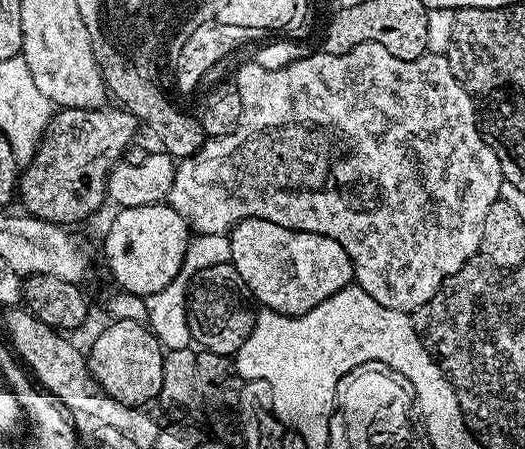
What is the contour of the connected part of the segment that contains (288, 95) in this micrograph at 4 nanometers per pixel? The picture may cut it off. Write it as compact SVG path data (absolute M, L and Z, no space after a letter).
M358 44L345 54L315 50L309 56L293 61L281 69L265 69L259 64L248 62L239 69L234 69L233 82L241 94L243 107L243 117L237 130L233 134L204 139L203 145L194 154L178 161L173 186L166 198L166 203L177 210L177 214L181 214L192 233L222 236L230 233L245 218L263 218L277 222L277 226L333 238L333 242L341 242L341 246L345 246L345 254L349 254L354 283L363 288L369 298L381 302L381 306L389 306L408 314L425 306L425 302L429 302L429 298L433 298L433 294L437 294L437 290L442 288L448 278L457 274L461 266L476 259L481 230L485 226L485 214L489 206L500 199L505 181L497 154L479 131L475 101L453 74L446 55L424 54L415 60L402 60L389 54L385 46Z

